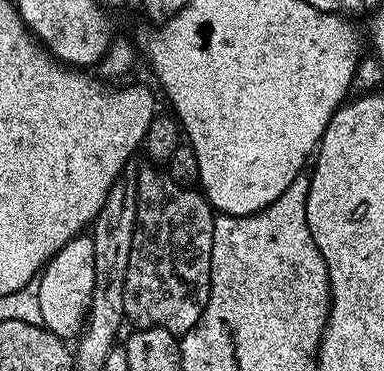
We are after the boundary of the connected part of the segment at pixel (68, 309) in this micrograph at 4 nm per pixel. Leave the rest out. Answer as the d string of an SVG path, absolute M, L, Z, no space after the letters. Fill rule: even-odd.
M77 235L67 242L47 262L37 283L43 327L60 339L75 339L85 329L94 296L94 246L91 235Z

